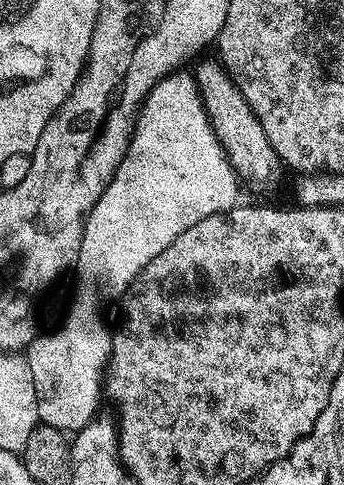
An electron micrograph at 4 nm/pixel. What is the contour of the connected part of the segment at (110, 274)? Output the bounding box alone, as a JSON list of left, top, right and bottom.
[27,72,239,432]

